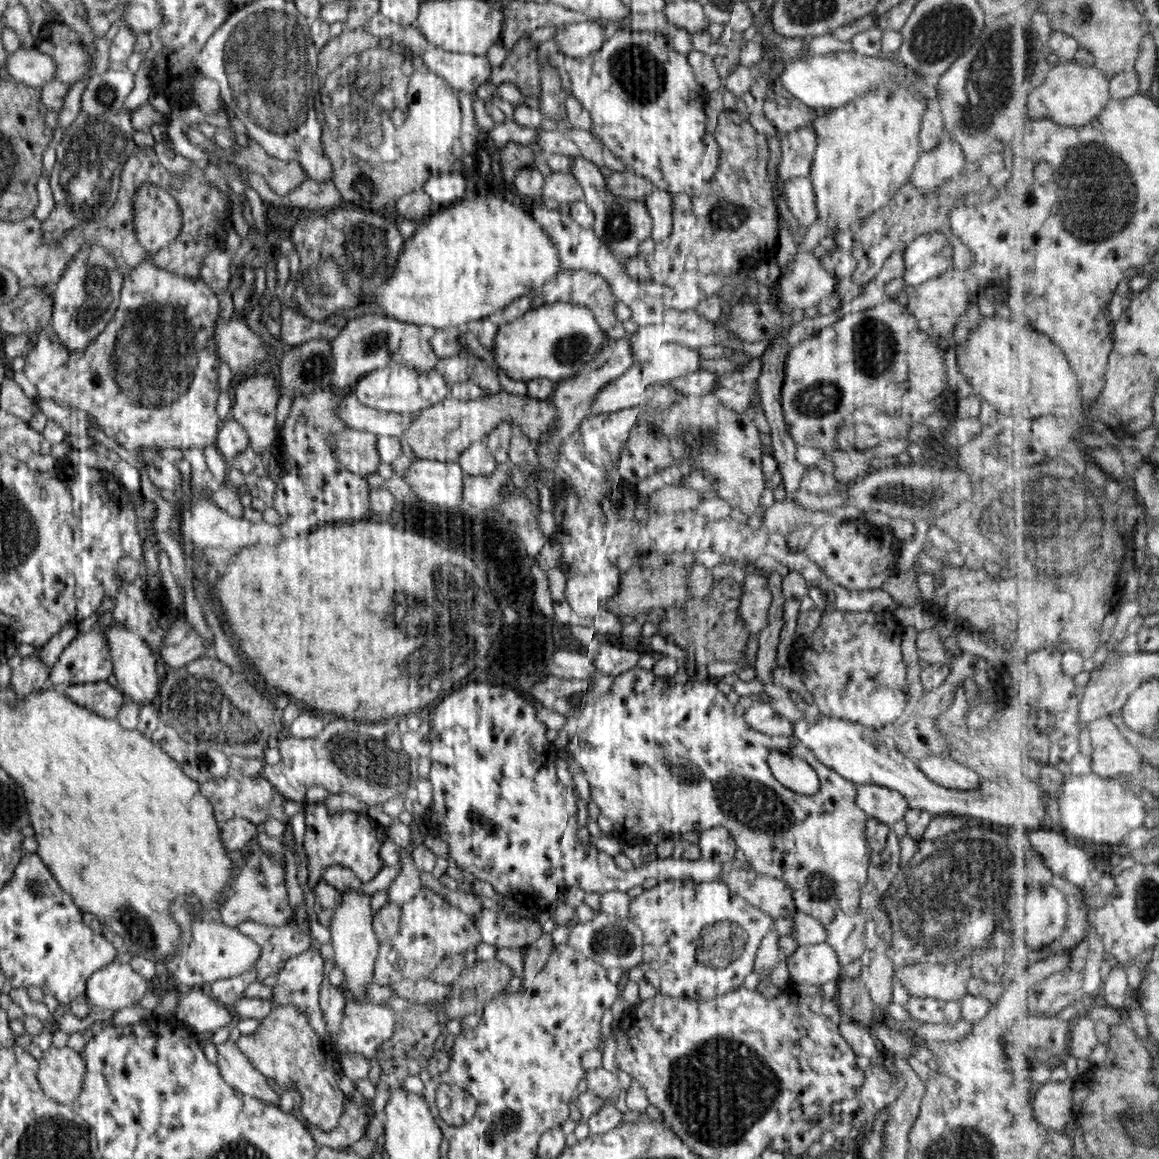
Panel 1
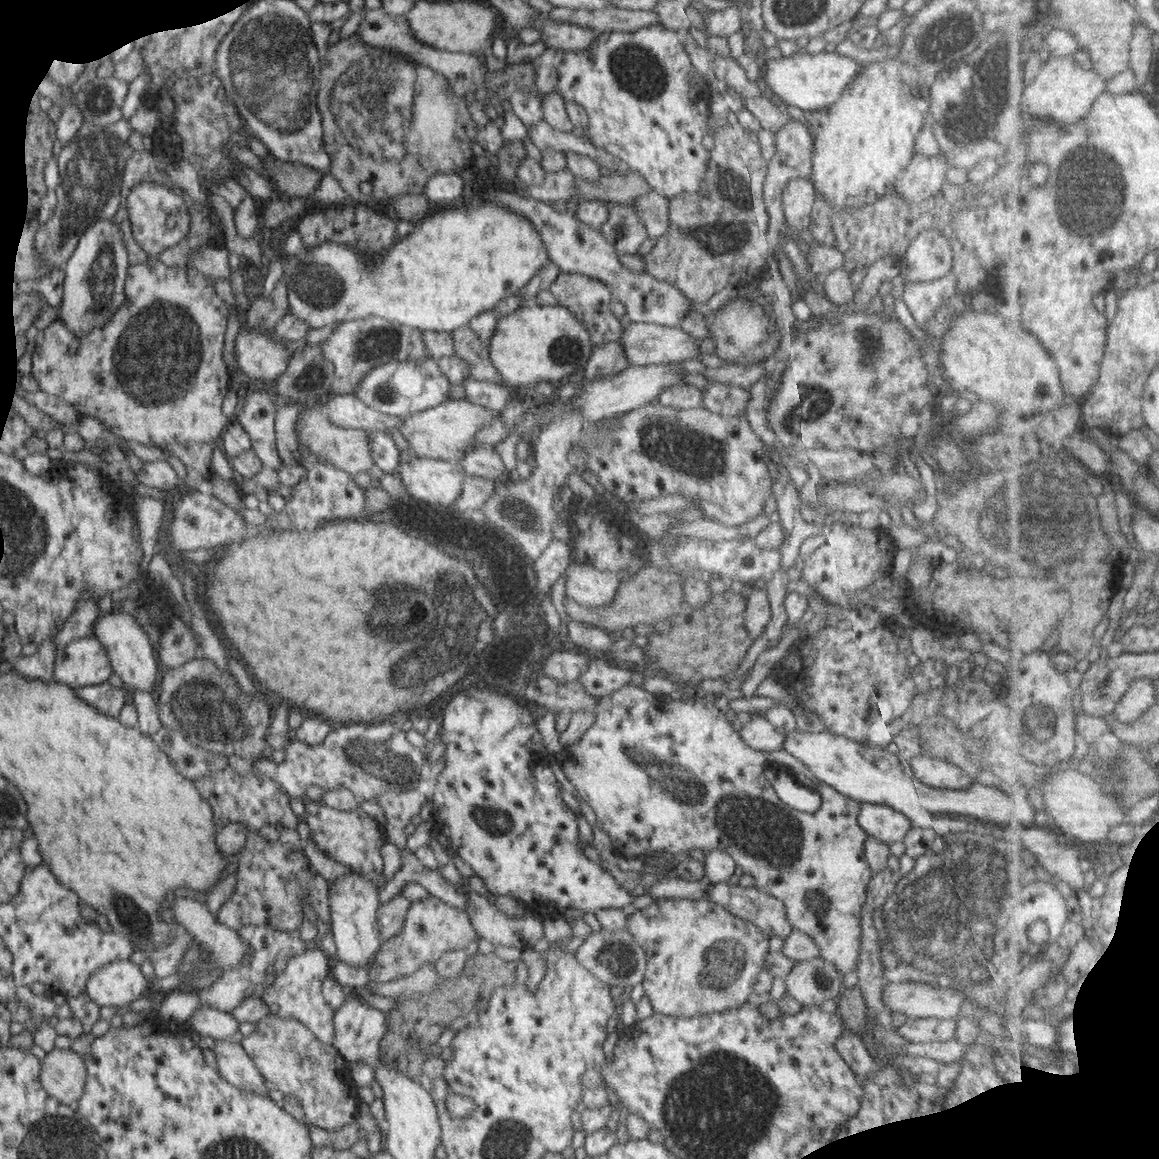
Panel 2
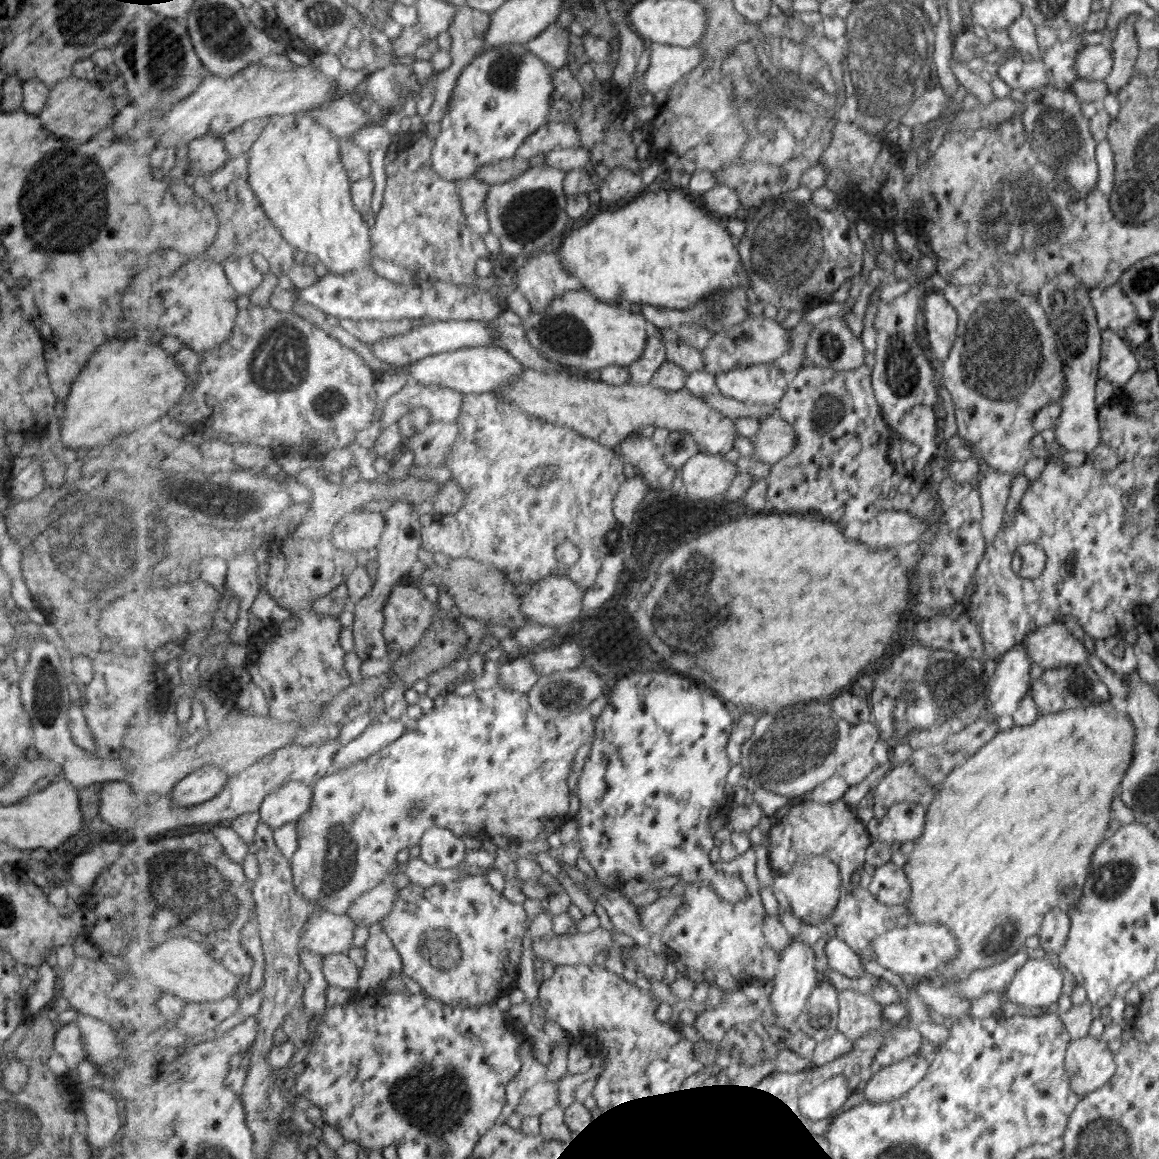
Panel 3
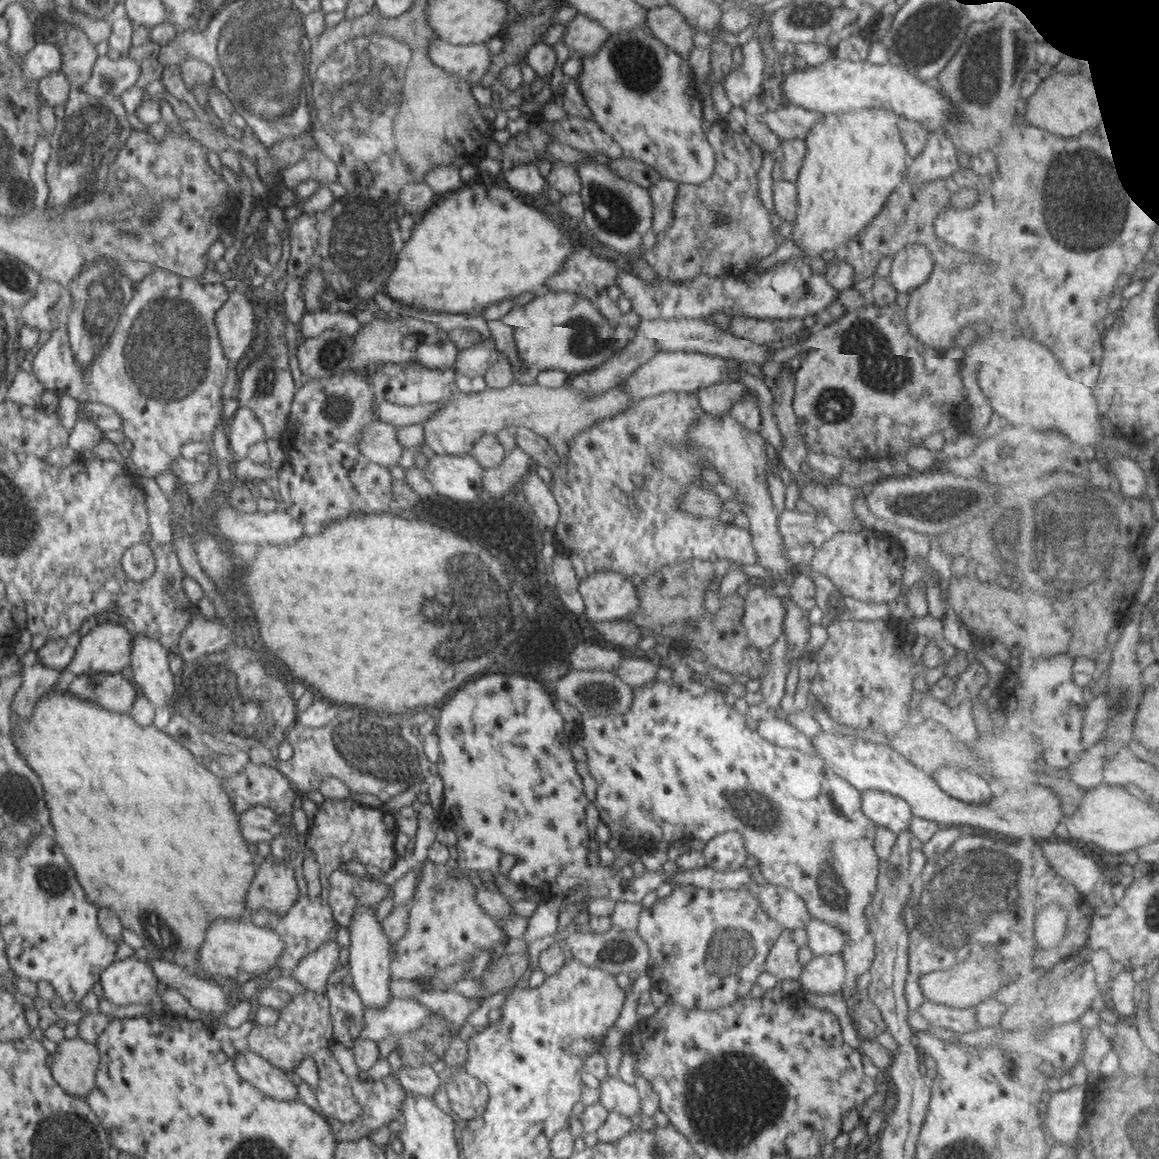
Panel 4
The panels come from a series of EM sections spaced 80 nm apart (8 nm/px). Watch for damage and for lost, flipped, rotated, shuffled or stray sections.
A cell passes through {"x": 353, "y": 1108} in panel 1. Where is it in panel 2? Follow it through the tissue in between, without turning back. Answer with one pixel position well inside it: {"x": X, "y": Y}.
{"x": 344, "y": 1139}

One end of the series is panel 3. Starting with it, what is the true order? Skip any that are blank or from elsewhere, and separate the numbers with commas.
3, 4, 1, 2

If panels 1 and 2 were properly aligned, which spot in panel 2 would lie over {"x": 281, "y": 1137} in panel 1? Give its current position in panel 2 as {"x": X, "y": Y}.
{"x": 286, "y": 1137}

